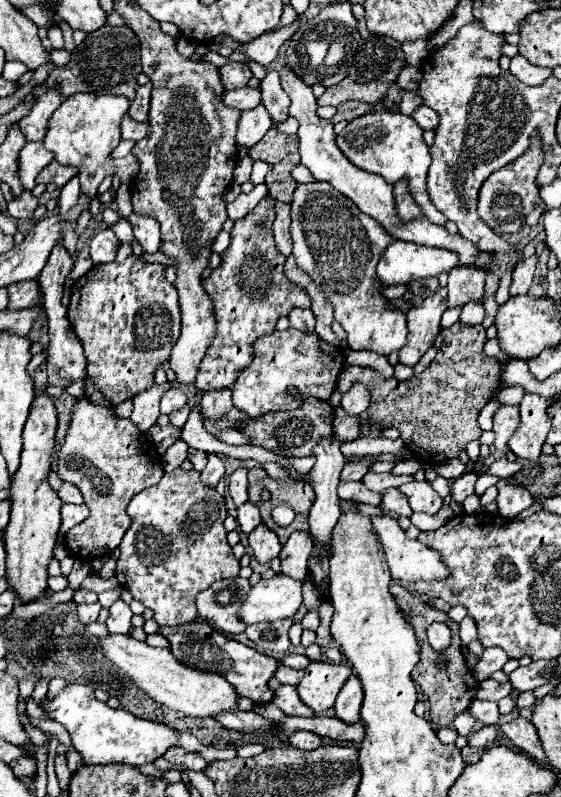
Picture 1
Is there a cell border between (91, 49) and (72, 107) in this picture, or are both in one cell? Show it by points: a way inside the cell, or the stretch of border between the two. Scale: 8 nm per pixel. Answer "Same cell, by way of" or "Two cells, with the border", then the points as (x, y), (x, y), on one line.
Two cells, with the border (64, 99), (69, 98), (73, 94), (93, 93), (125, 96), (130, 101)

